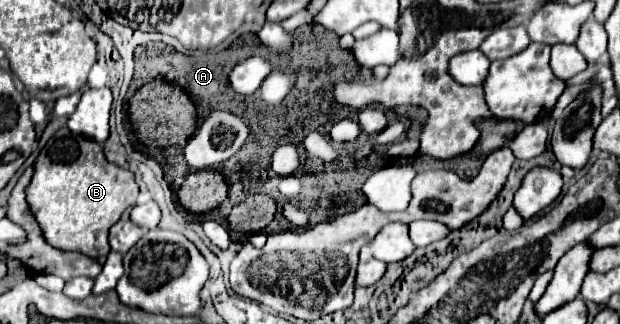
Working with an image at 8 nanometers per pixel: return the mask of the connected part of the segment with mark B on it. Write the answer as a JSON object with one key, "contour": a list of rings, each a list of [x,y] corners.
{"contour":[[[75,134],[75,162],[53,162],[43,150],[35,160],[35,174],[25,192],[37,222],[41,222],[43,236],[51,246],[99,258],[109,254],[107,232],[127,208],[135,206],[139,186],[135,174],[111,164],[95,140]]]}

